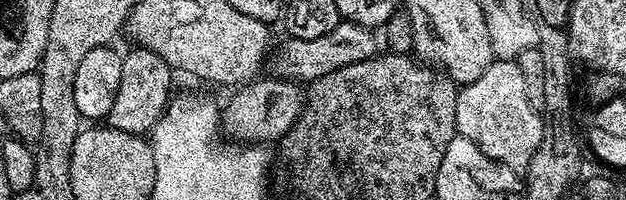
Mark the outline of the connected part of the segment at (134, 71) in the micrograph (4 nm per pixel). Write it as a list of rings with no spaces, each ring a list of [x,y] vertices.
[[[142,48],[131,49],[135,50],[123,54],[121,88],[117,88],[117,100],[113,100],[113,108],[109,108],[105,122],[106,125],[121,132],[147,136],[159,123],[159,117],[169,105],[169,99],[173,94],[171,91],[173,71],[168,62],[157,56],[157,52]]]

